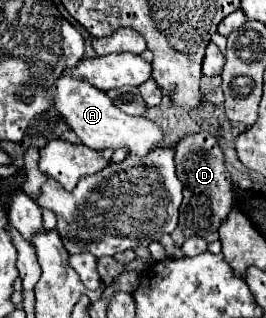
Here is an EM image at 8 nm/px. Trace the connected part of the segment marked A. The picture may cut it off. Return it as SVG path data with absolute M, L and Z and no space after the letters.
M59 75L55 79L55 83L47 87L47 93L53 97L53 105L55 105L57 113L65 119L69 129L75 131L75 135L83 141L83 145L87 145L91 149L127 147L129 153L143 157L153 147L163 145L163 133L153 121L149 121L145 117L131 117L131 115L123 113L119 107L115 107L111 103L111 99L103 91L97 91L97 87L91 87L85 81L73 79L69 75Z

